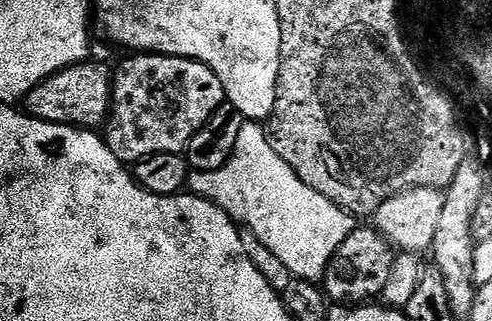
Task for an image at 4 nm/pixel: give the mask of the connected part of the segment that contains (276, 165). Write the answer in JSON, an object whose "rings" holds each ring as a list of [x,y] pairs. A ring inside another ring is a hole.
{"rings":[[[244,121],[230,160],[214,172],[189,173],[187,189],[225,210],[233,222],[252,230],[286,264],[293,278],[319,283],[342,240],[357,229],[357,219],[304,183],[294,168],[270,148],[268,135],[261,123]]]}

